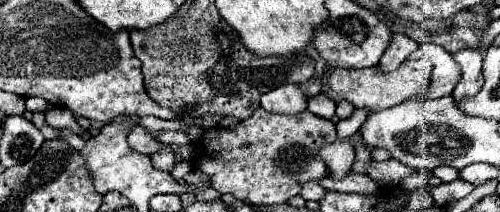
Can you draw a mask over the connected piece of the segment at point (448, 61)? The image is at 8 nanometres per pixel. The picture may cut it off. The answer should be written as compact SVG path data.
M420 44L418 50L410 54L410 60L422 58L422 56L434 64L434 76L432 76L428 98L440 98L440 96L452 94L454 86L460 80L460 68L454 62L454 58L438 44Z

